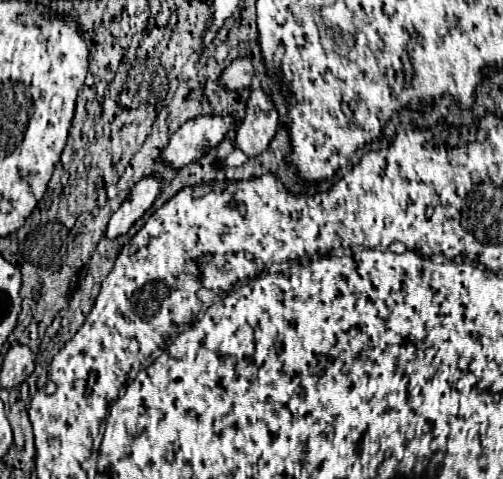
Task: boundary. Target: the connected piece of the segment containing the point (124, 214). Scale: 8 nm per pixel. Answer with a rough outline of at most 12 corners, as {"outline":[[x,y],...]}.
{"outline":[[156,177],[132,187],[110,217],[106,237],[116,239],[152,207],[162,187]]}

